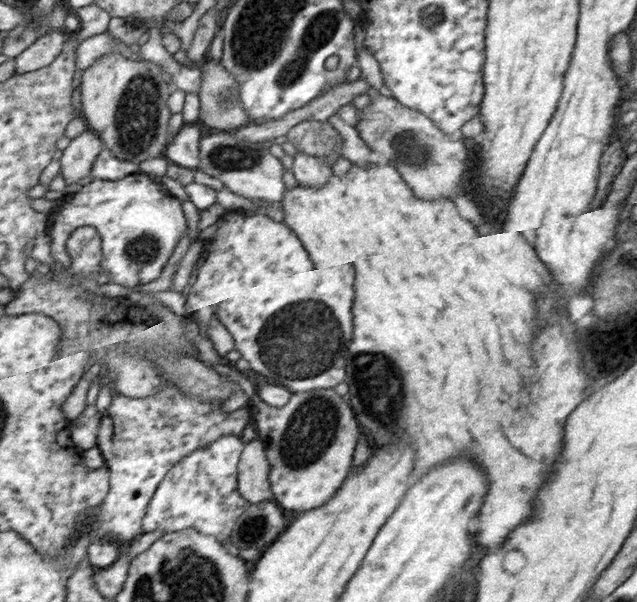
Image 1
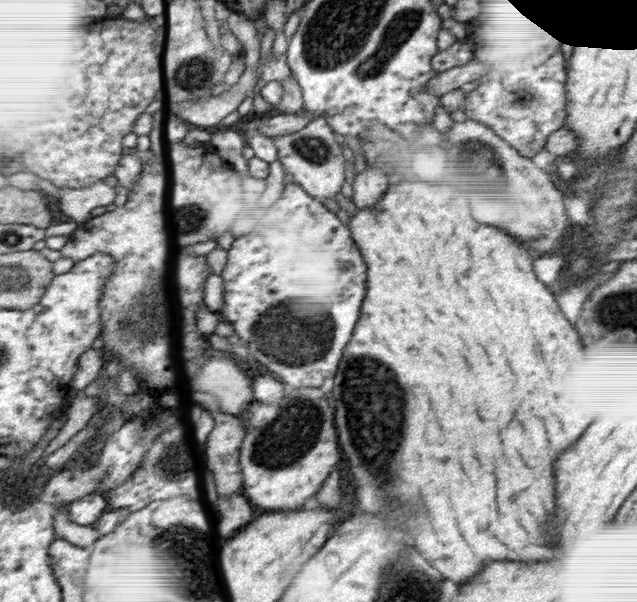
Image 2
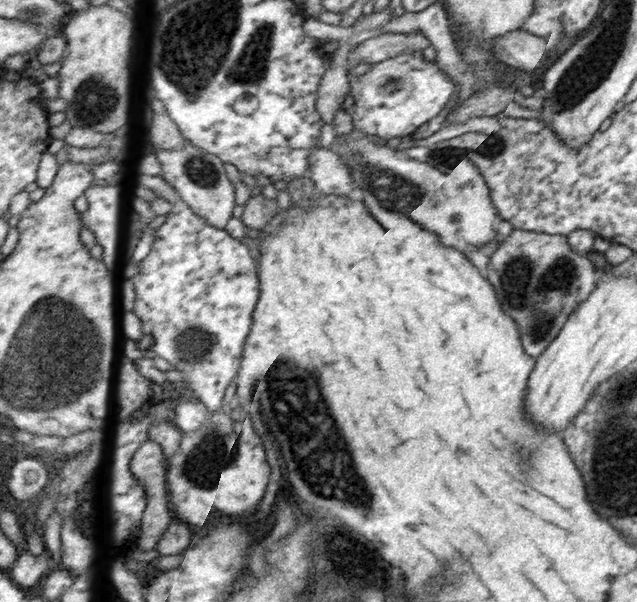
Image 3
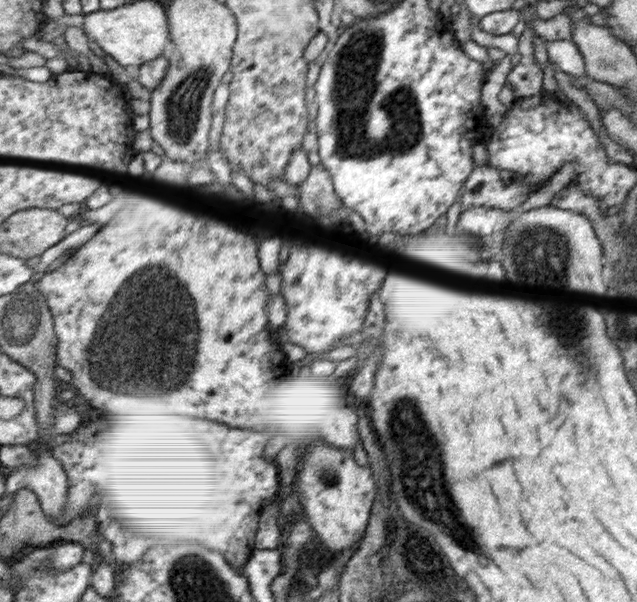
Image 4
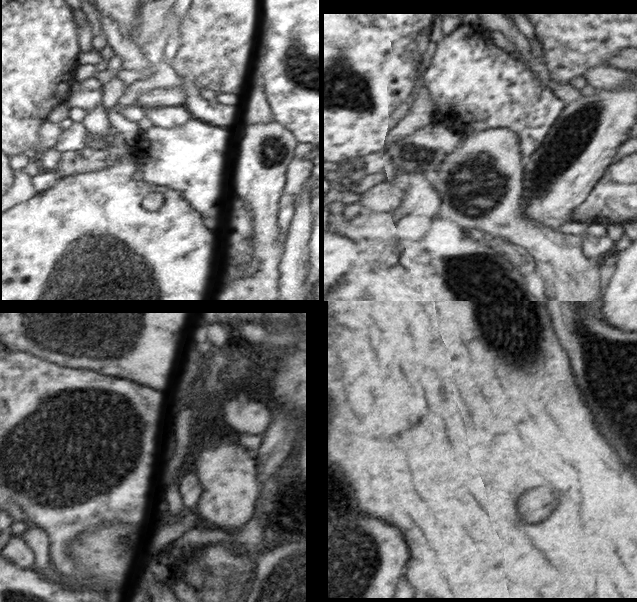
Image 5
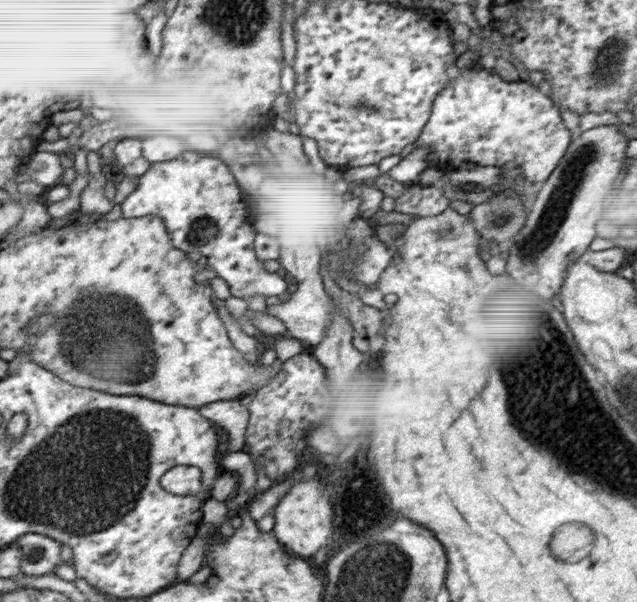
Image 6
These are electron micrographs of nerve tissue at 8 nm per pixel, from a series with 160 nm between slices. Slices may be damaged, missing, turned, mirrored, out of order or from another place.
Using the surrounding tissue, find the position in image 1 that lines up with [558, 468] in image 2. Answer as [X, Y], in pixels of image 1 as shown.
[578, 433]

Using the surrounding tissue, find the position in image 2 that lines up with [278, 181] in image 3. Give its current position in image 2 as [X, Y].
[399, 178]

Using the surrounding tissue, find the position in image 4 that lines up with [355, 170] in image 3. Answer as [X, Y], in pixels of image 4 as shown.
[484, 211]

